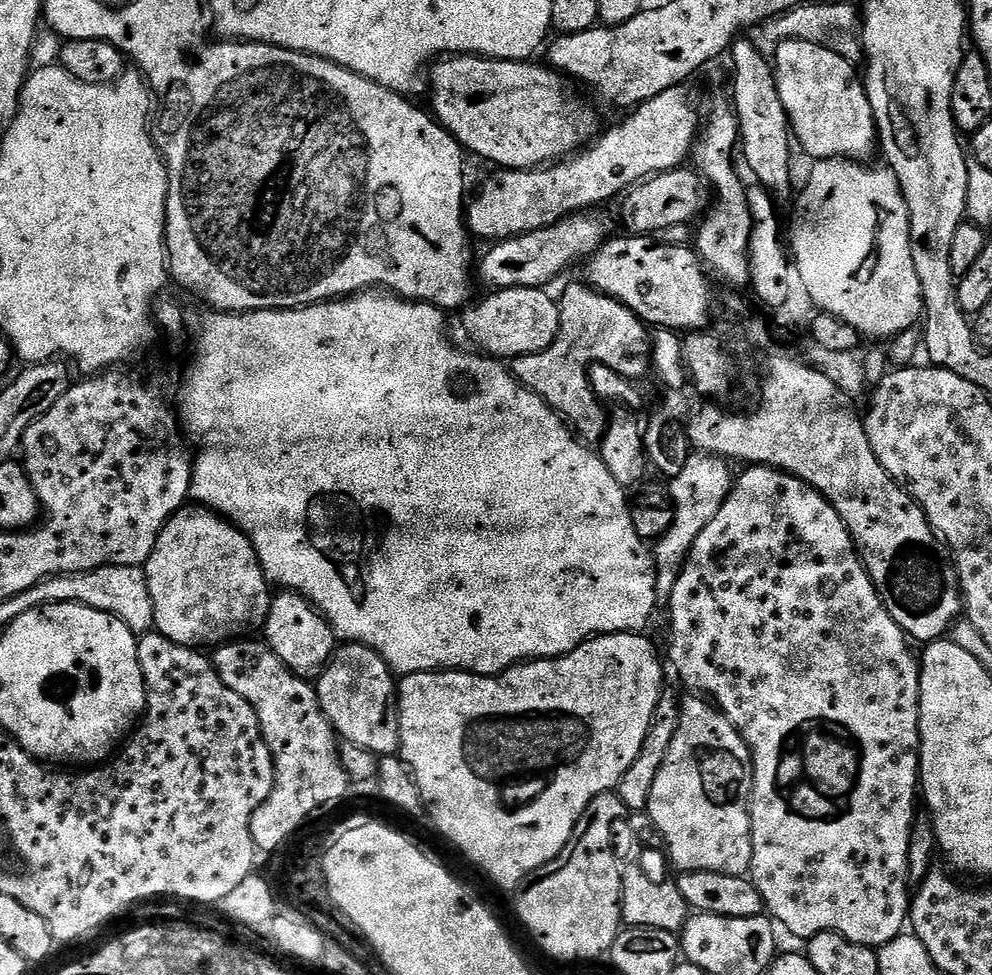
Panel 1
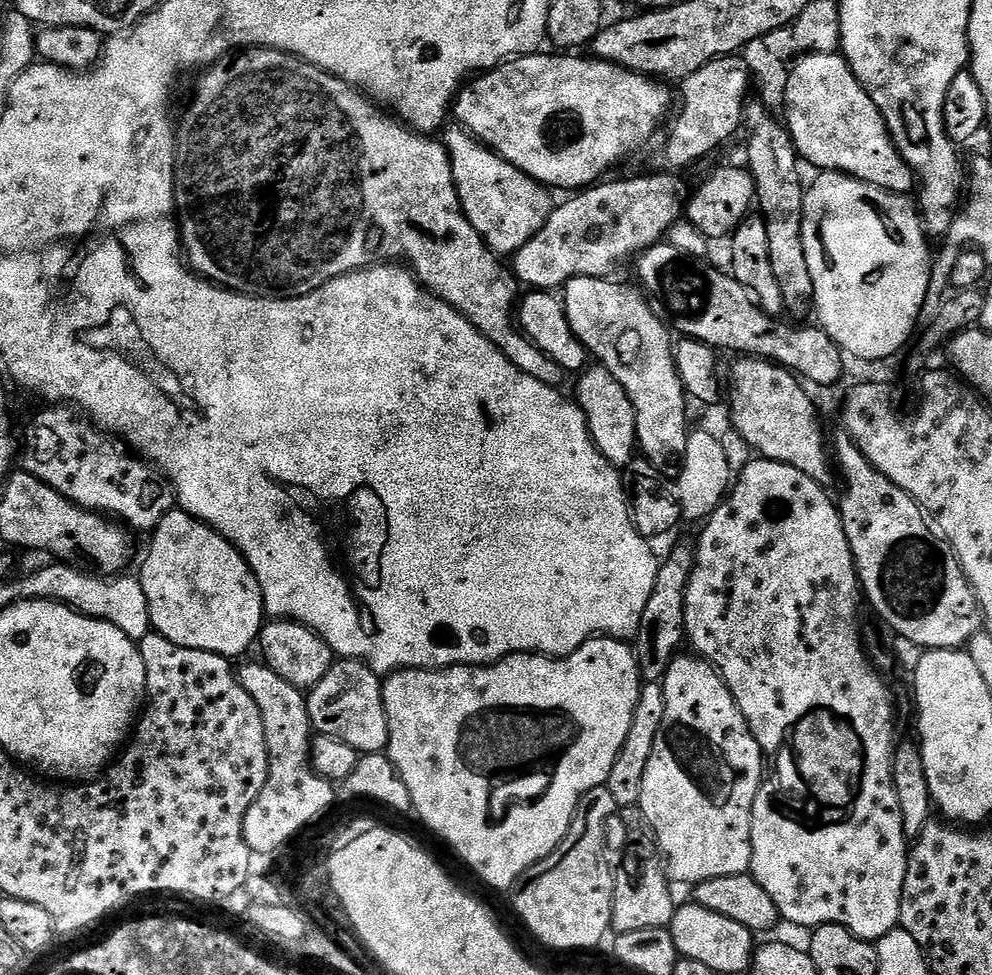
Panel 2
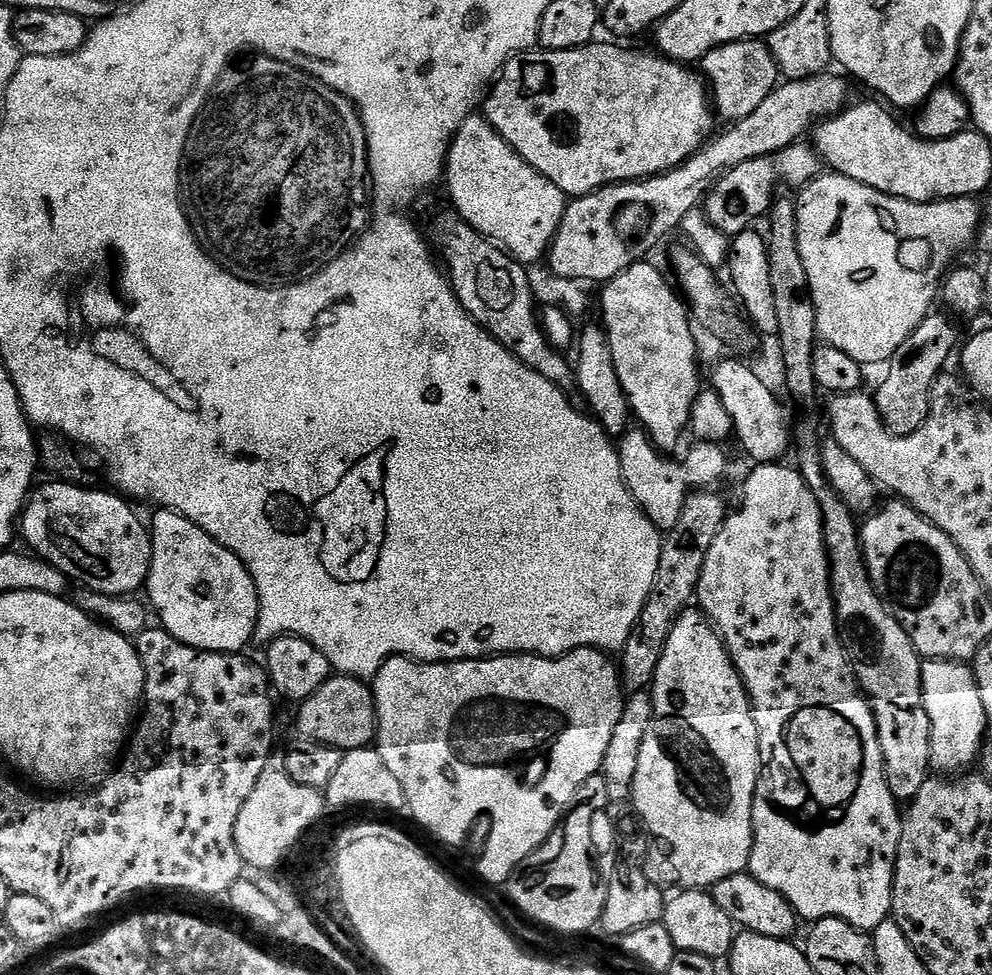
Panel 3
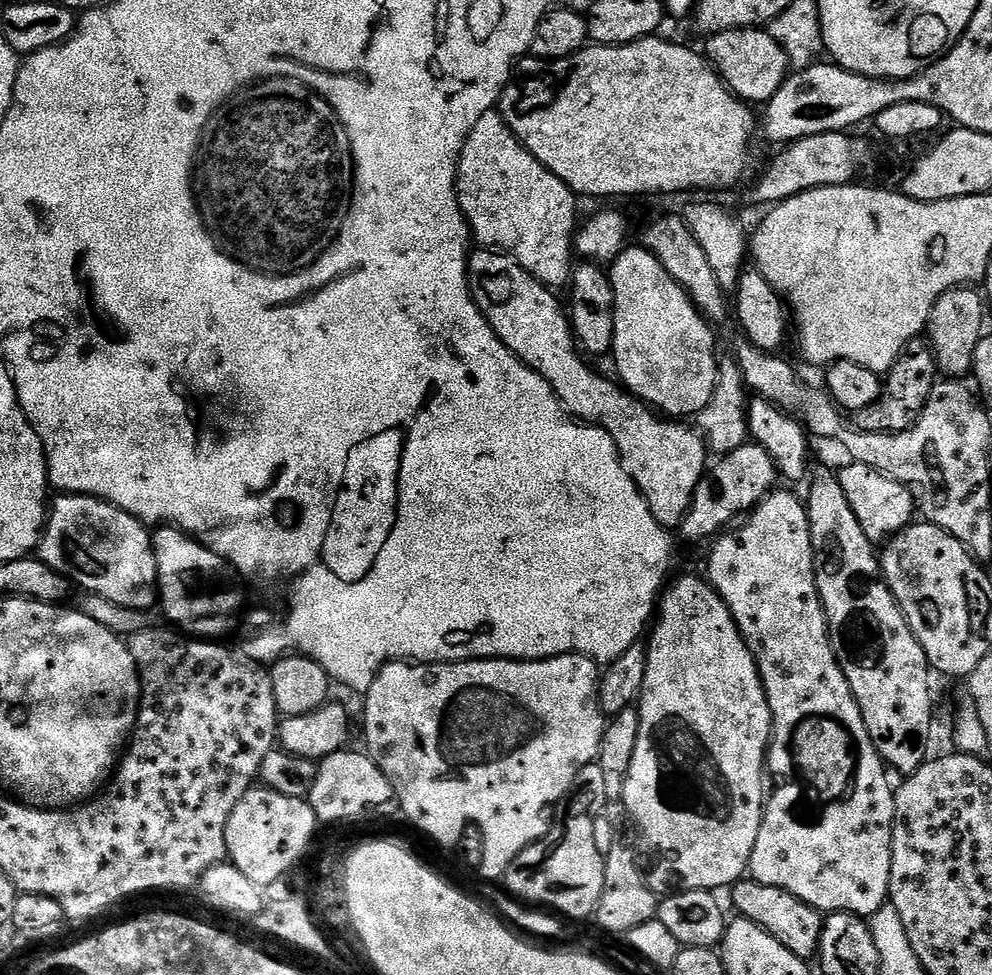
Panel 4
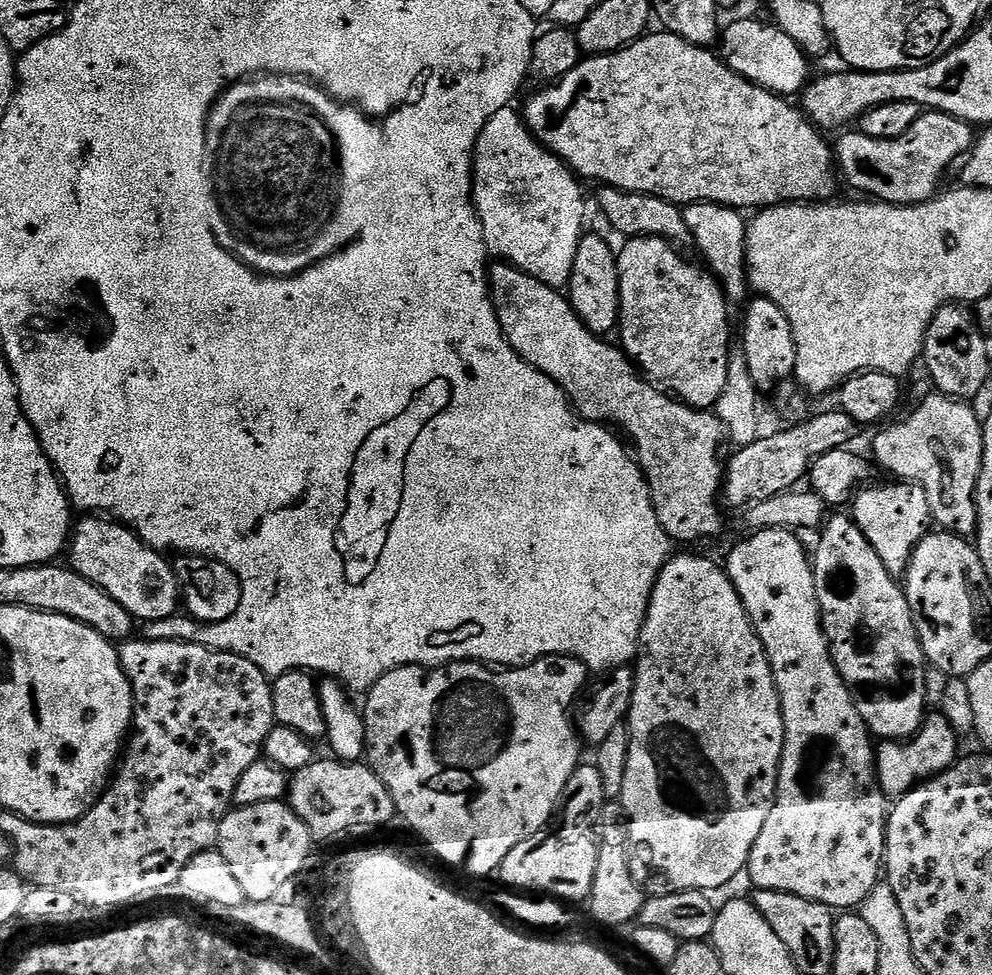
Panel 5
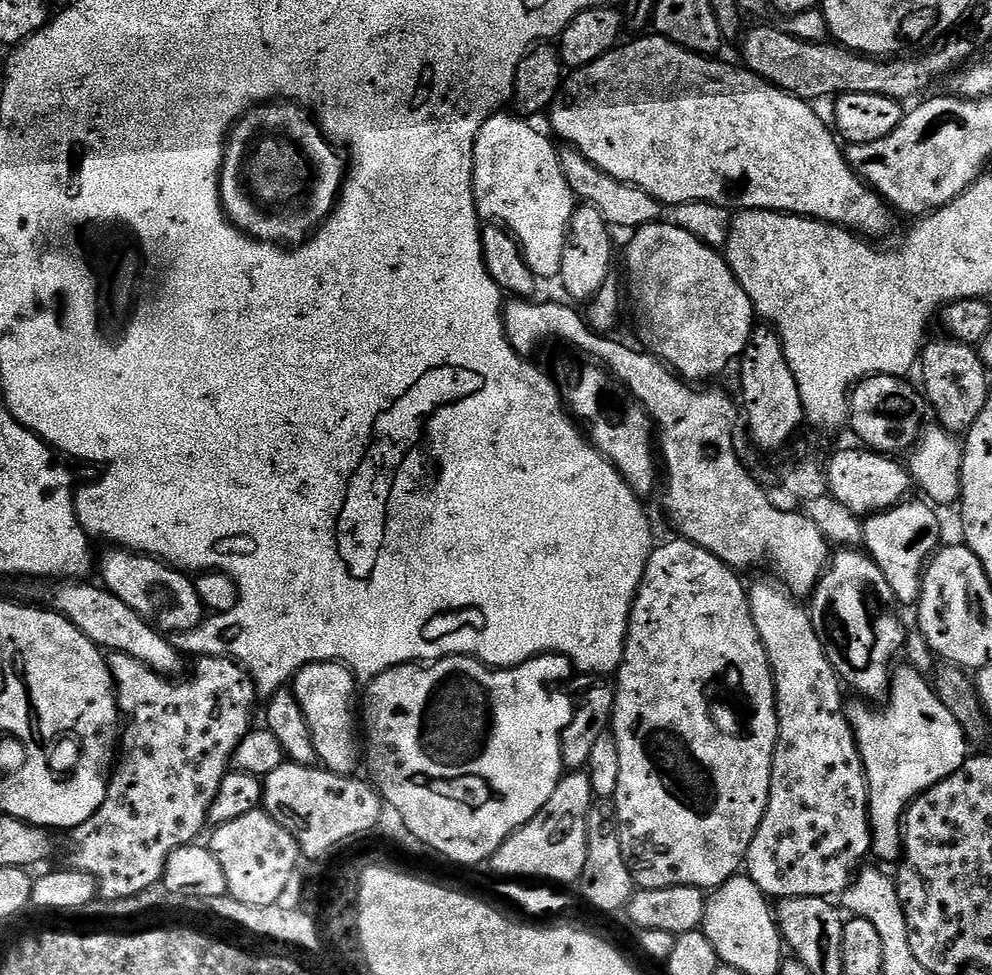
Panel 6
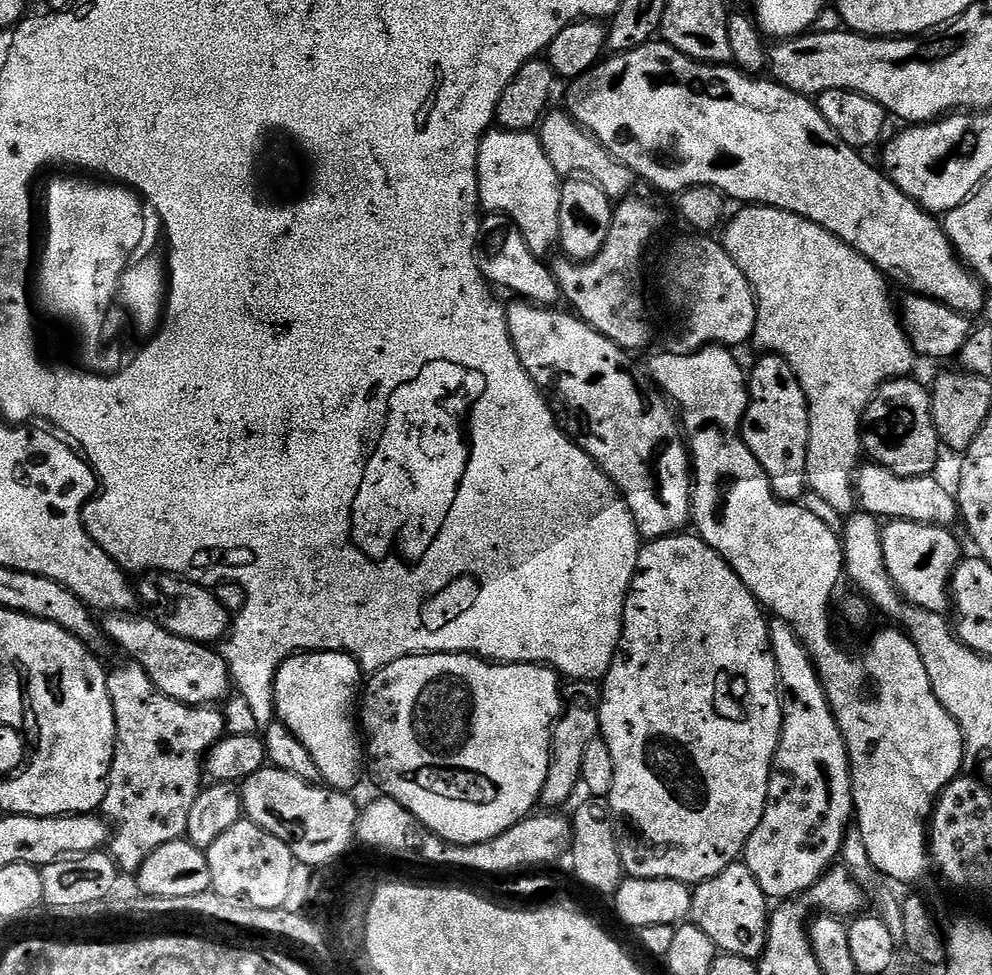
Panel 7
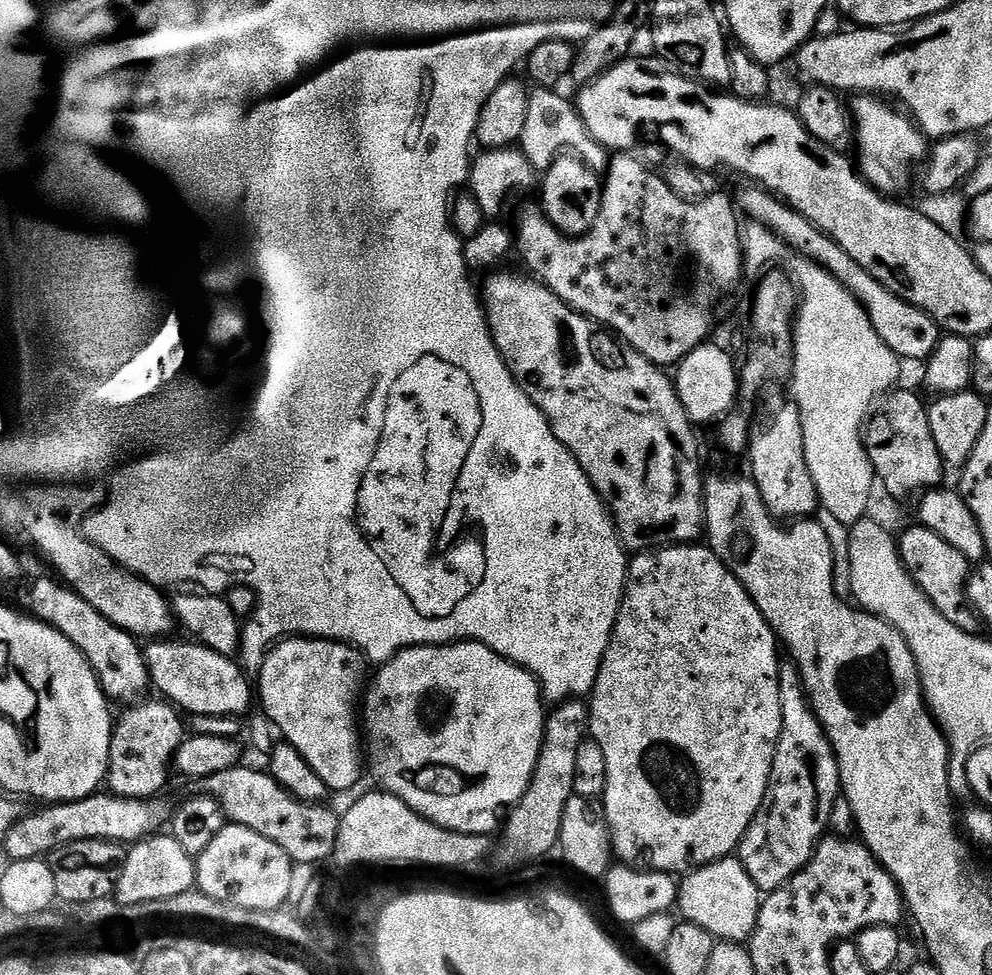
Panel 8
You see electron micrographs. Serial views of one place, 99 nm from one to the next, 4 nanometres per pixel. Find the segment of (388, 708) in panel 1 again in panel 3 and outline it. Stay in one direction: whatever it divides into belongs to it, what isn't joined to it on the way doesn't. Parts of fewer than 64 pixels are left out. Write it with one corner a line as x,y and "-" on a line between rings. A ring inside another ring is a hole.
333,674
316,693
299,705
300,713
296,724
305,736
305,741
313,745
327,744
329,748
338,748
344,752
353,752
356,748
369,747
376,738
376,700
372,689
363,680
352,676

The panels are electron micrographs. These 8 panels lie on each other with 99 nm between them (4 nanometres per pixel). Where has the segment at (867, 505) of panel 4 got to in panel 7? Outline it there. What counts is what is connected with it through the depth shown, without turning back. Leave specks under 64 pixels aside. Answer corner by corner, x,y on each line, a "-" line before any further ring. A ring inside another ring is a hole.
909,520
891,521
882,532
882,554
896,591
915,608
947,617
950,612
952,576
960,565
962,553
955,531
915,524

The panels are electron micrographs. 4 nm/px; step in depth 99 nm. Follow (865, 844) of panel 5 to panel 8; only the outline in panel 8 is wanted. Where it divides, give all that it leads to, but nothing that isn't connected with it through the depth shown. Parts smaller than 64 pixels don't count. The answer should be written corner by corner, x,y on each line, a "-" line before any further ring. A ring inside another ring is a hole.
791,662
781,663
780,666
780,701
784,717
782,718
782,734
776,747
776,757
772,767
770,799
740,839
738,849
738,858
742,866
764,894
784,887
810,862
810,858
816,853
816,845
829,831
832,811
837,798
842,795
836,751
833,750
827,734
824,733
824,727
820,725
819,718
812,711
799,669

